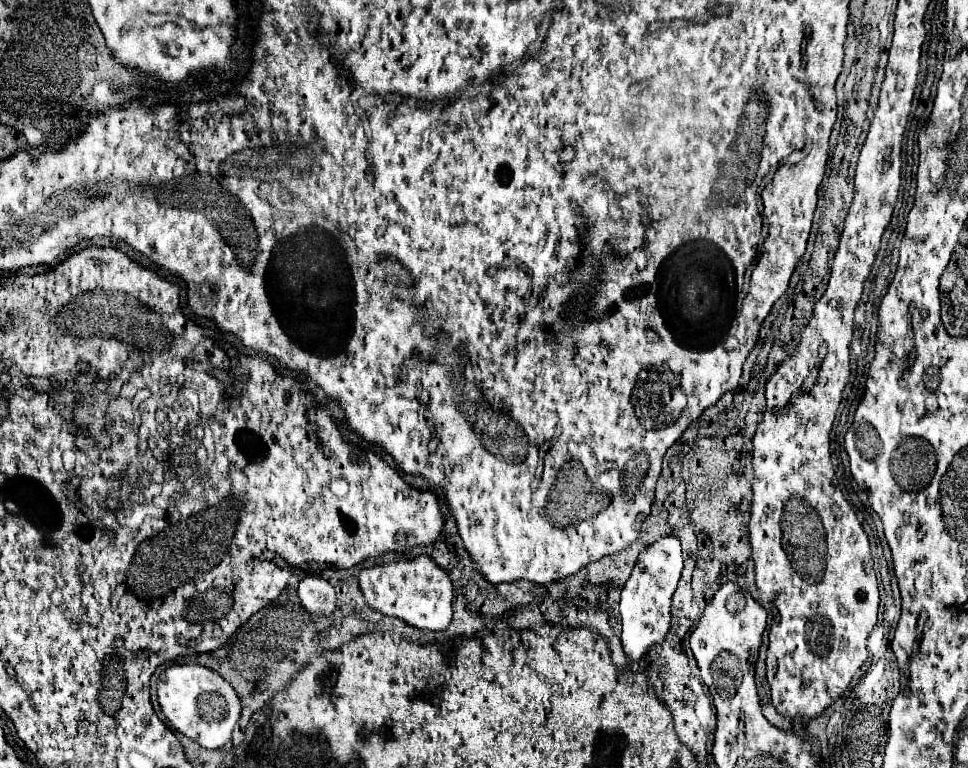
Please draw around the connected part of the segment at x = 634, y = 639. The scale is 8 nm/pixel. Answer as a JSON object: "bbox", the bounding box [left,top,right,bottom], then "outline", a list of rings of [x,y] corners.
{"bbox":[619,536,682,662],"outline":[[[666,536],[640,552],[632,576],[622,589],[619,602],[620,618],[622,618],[620,640],[624,654],[630,662],[646,658],[654,646],[664,642],[672,622],[670,614],[672,594],[680,580],[680,572],[682,572],[682,546],[678,538]]]}

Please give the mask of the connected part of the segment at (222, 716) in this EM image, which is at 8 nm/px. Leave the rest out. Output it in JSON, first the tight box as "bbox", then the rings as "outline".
{"bbox":[158,664,240,750],"outline":[[[174,664],[160,674],[158,702],[168,722],[184,736],[208,750],[222,748],[240,718],[240,698],[236,690],[212,668],[200,664]]]}

